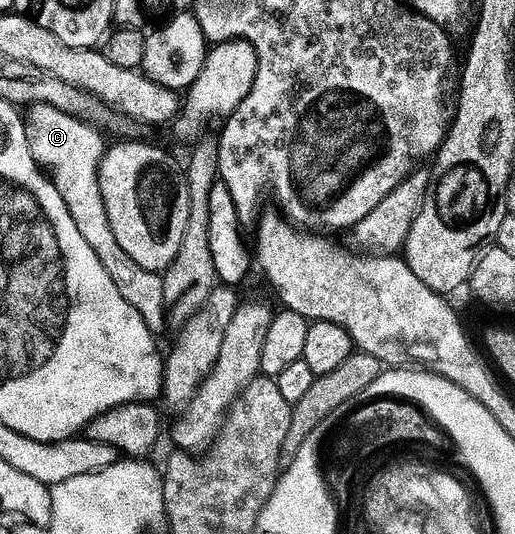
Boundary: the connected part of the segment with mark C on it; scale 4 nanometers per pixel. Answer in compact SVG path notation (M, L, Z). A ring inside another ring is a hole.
M49 105L31 106L24 117L24 126L28 146L37 165L55 183L55 189L62 195L78 231L98 255L114 287L122 295L122 299L126 299L126 303L130 303L134 311L142 315L152 334L160 335L166 329L161 274L138 267L138 263L134 263L134 259L130 259L130 255L126 255L126 251L118 247L118 239L114 239L114 231L110 231L99 178L100 159L106 152L105 134L96 126L80 121L74 115L66 115L66 111L58 111L58 107Z

